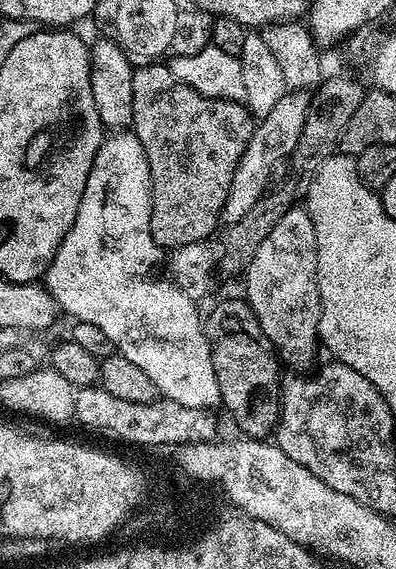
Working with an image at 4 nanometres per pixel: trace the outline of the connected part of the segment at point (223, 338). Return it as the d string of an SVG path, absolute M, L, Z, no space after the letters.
M227 298L219 302L205 314L207 342L211 345L213 372L219 389L219 401L222 409L231 410L231 418L239 425L239 434L252 440L263 440L274 431L279 420L279 384L281 381L280 359L271 341L261 332L261 324L257 324L257 316L253 316L246 301Z

